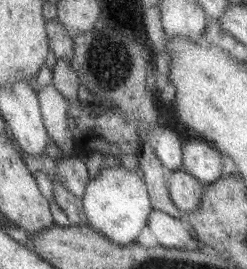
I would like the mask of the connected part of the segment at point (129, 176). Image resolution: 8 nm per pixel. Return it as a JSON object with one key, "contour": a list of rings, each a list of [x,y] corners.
{"contour":[[[121,166],[104,168],[101,175],[88,182],[84,196],[81,196],[88,226],[96,230],[112,243],[127,246],[137,242],[140,230],[147,225],[153,206],[150,194],[143,182],[142,170],[131,173]]]}

